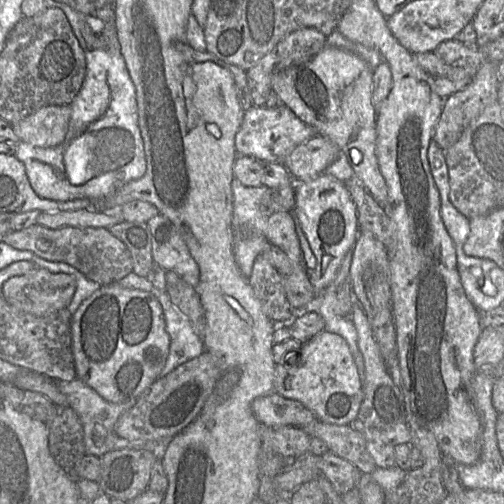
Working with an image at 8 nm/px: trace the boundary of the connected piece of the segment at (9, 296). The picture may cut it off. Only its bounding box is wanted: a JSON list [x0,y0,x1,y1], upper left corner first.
[2,267,76,317]

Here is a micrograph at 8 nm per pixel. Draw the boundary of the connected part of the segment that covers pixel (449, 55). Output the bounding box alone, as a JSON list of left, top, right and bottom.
[434,37,484,78]

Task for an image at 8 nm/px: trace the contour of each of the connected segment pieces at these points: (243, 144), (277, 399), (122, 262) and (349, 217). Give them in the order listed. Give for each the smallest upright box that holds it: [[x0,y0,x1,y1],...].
[[235,105,315,164],[251,391,318,428],[3,224,133,286],[294,172,359,295]]

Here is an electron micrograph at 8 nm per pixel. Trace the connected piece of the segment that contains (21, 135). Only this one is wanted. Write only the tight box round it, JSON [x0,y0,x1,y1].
[10,105,70,148]

